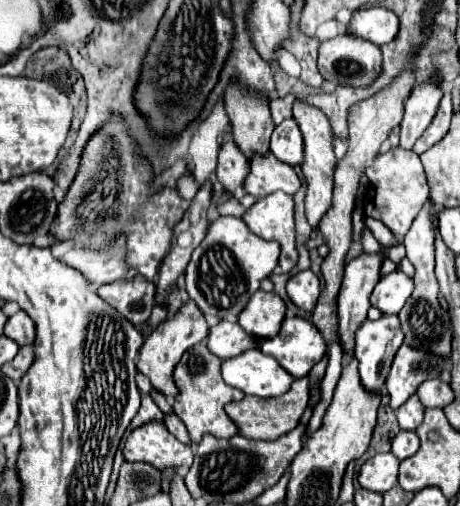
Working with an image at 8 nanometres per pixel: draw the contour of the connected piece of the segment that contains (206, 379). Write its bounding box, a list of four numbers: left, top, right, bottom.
[173,342,245,444]

